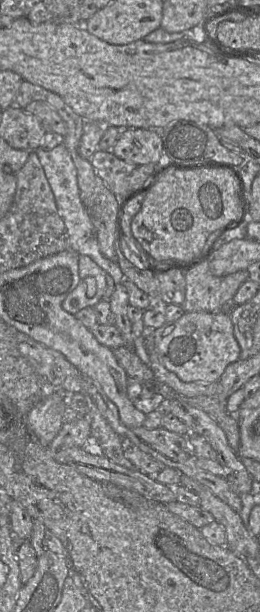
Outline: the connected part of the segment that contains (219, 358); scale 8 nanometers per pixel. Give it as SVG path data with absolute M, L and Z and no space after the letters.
M230 311L187 312L174 322L166 322L153 332L156 354L160 363L169 371L175 373L183 382L216 382L227 366L240 359L241 349L234 335L234 325L229 315Z

